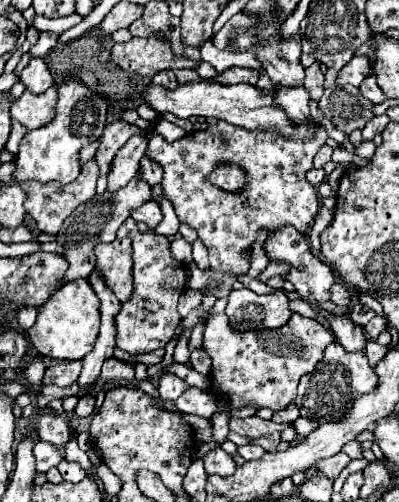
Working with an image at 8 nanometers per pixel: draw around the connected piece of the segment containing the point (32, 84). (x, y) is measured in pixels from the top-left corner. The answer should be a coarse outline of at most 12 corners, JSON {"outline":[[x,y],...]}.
{"outline":[[41,58],[21,72],[19,80],[33,94],[53,86],[47,64]]}

